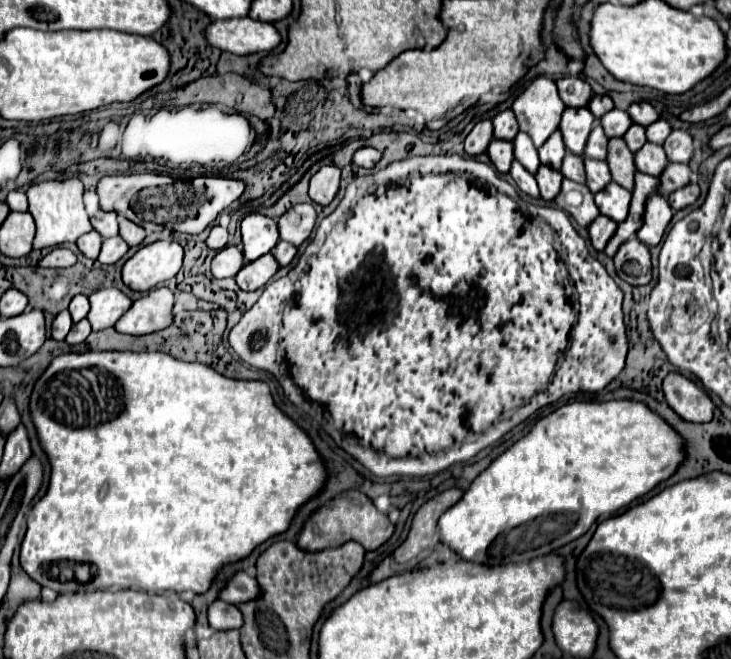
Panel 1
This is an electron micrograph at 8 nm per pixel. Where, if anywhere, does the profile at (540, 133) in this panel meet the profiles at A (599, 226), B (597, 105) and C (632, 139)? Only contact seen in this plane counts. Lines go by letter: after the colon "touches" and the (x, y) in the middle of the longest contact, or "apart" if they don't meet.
A: apart
B: apart
C: apart

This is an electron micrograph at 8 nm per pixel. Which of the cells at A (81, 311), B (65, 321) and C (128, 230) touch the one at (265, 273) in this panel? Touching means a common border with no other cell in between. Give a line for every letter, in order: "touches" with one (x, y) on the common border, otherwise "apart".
A: apart
B: apart
C: apart

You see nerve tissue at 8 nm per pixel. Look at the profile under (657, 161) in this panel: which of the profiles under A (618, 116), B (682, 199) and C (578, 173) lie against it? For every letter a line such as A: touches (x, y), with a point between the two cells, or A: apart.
A: apart
B: apart
C: apart

